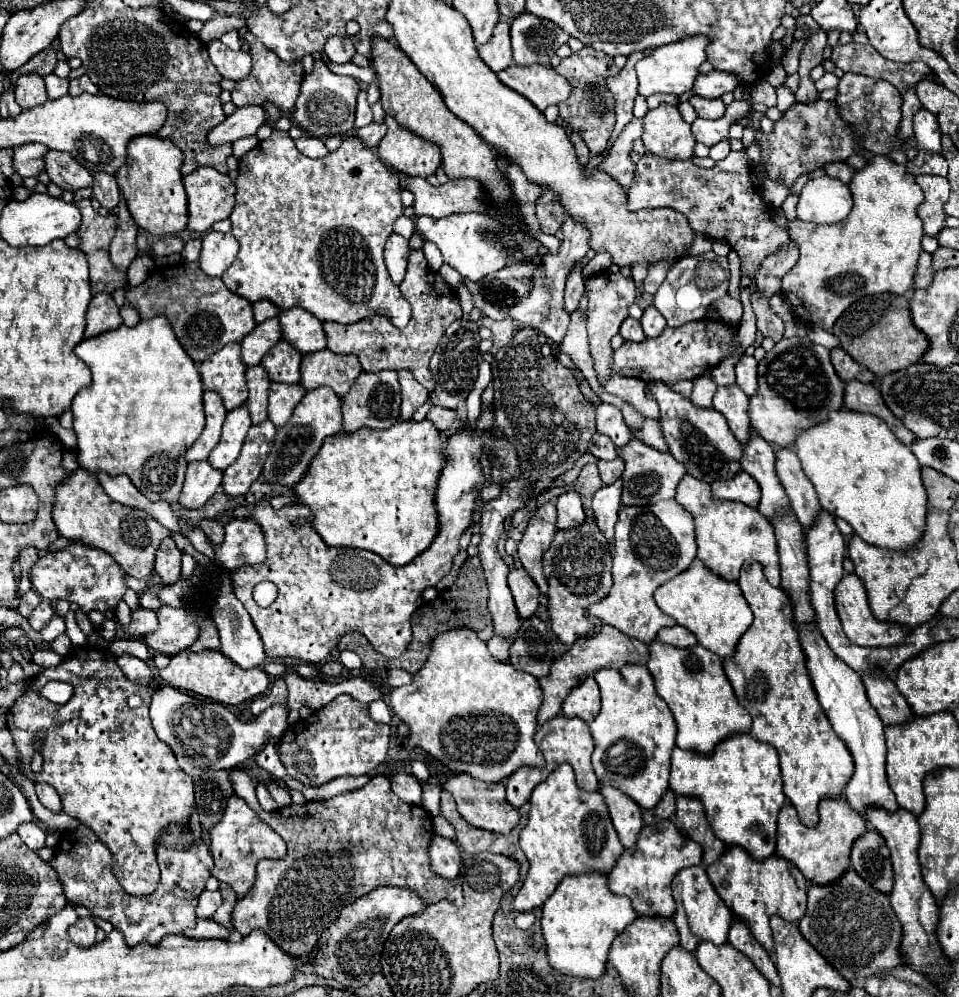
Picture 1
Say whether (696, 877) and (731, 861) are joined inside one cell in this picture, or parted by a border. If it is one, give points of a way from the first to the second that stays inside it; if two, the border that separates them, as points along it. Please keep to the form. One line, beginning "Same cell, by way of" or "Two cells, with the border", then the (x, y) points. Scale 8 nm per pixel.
Two cells, with the border (705, 867), (713, 887), (735, 916), (728, 932), (728, 942)

